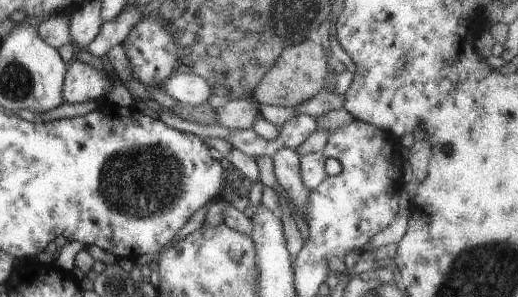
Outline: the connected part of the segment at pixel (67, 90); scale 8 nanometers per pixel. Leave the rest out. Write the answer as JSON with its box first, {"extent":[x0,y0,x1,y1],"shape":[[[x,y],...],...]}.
{"extent":[61,60,111,104],"shape":[[[75,60],[67,67],[61,89],[62,103],[76,104],[98,101],[109,92],[111,81],[106,73],[91,64]]]}

